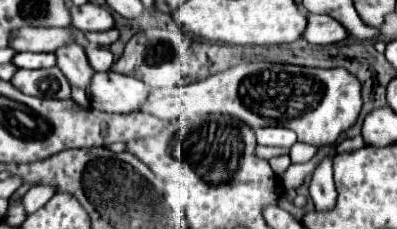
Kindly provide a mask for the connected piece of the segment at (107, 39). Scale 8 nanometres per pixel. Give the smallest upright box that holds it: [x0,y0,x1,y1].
[86,29,120,47]

